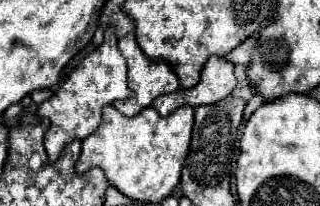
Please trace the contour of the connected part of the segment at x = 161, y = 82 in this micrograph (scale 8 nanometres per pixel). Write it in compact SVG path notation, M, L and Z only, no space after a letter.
M127 33L123 39L119 39L119 51L127 59L127 83L135 99L113 103L123 115L133 117L149 107L157 95L173 93L179 89L179 79L173 67L165 61L147 59L135 41L135 33Z

